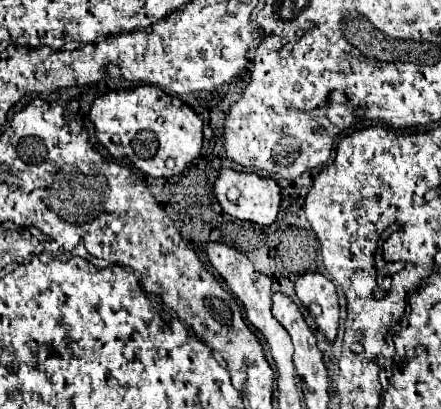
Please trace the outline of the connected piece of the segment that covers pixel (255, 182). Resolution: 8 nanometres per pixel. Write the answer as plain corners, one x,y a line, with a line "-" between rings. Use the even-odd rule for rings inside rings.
220,169
218,179
214,183
214,193
216,193
216,199
218,199
220,207
224,209
224,213
228,213
236,219
252,221
258,225
270,225
278,215
280,187
276,185
274,179
262,179
256,173
238,173
232,169

